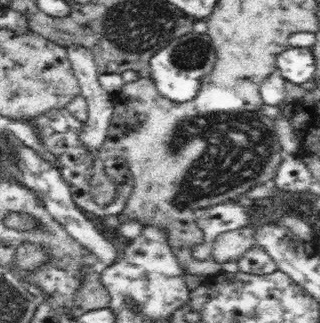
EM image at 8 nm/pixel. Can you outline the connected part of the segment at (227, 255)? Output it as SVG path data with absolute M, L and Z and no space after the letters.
M241 227L219 234L213 245L211 260L220 265L239 261L243 254L256 245L253 234L255 234L255 229L249 227Z

